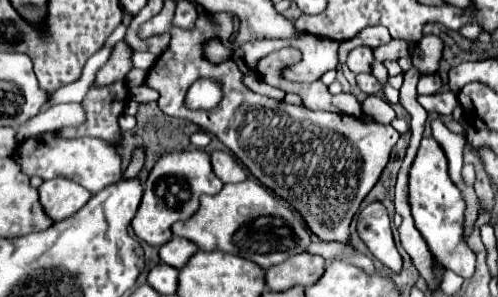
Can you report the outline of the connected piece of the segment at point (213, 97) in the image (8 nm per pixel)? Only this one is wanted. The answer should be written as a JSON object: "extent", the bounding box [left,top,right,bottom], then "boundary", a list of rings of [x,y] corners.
{"extent":[185,79,219,109],"boundary":[[[211,79],[195,81],[187,93],[185,103],[191,109],[213,109],[219,103],[217,81],[211,81]]]}

